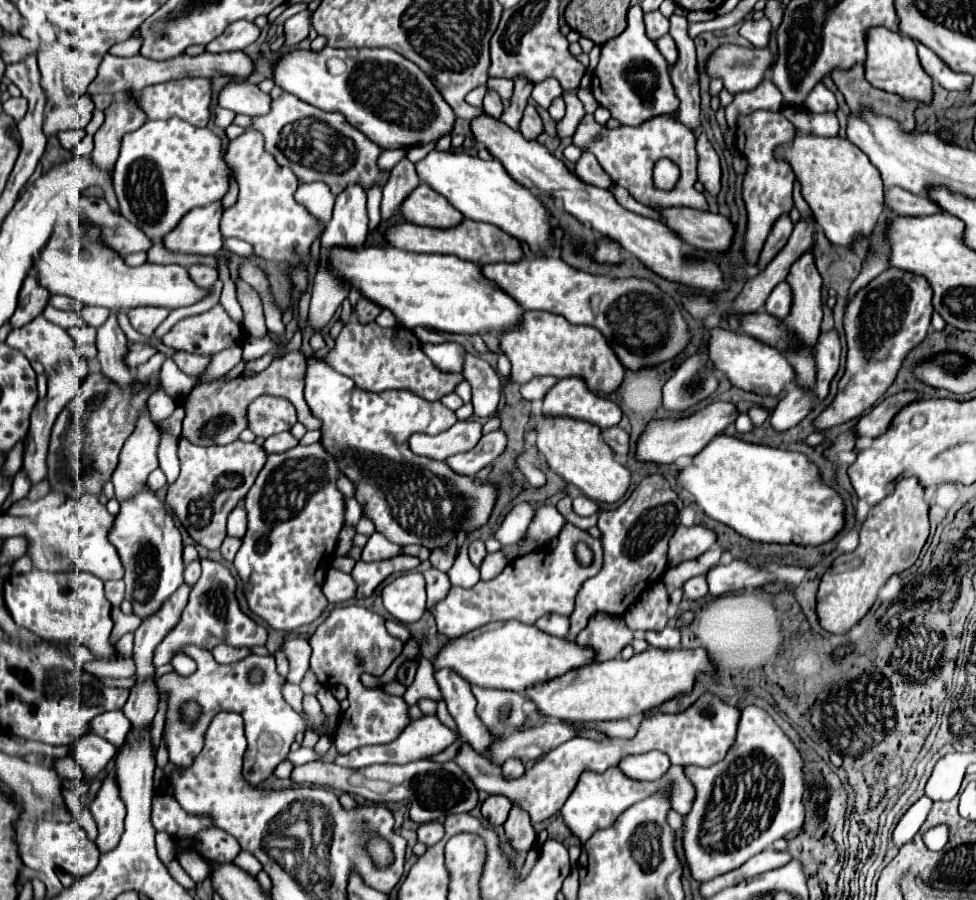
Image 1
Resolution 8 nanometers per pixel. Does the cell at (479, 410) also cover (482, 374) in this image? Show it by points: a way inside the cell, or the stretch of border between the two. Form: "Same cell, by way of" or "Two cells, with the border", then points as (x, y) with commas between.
Same cell, by way of (480, 392)

